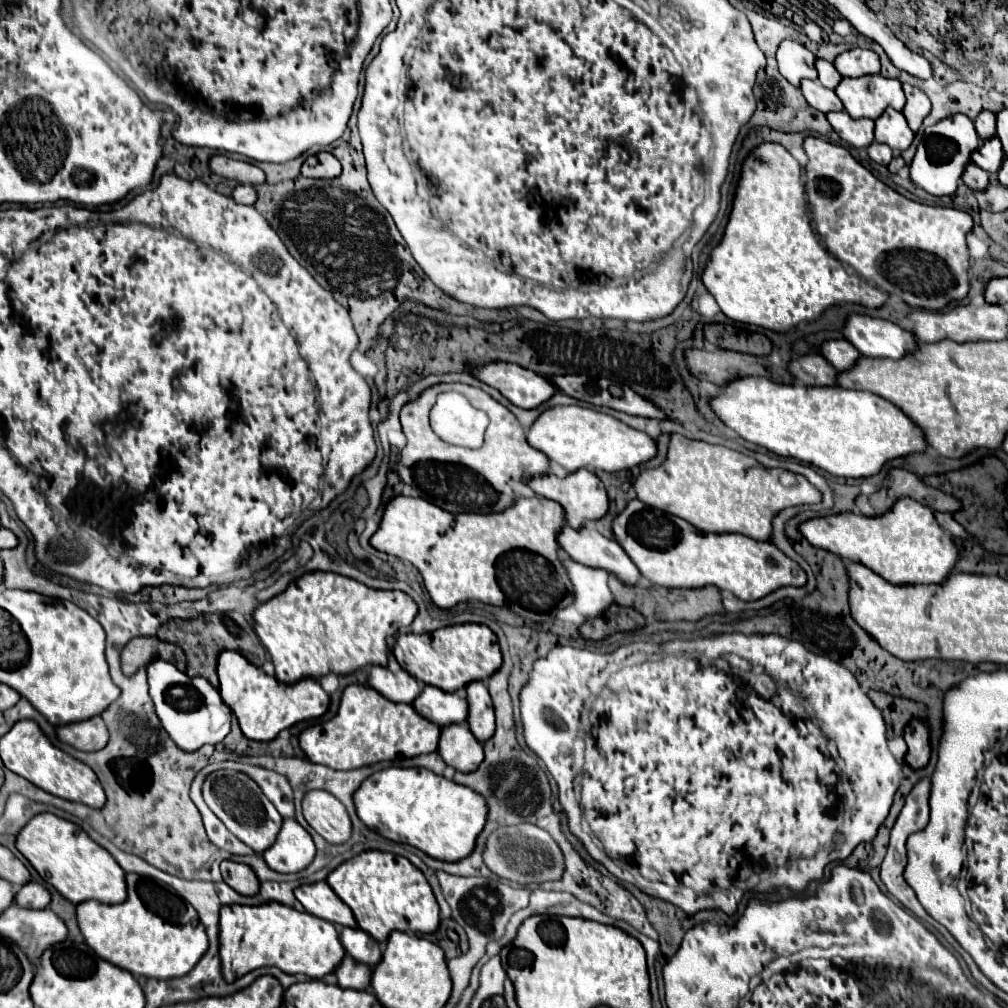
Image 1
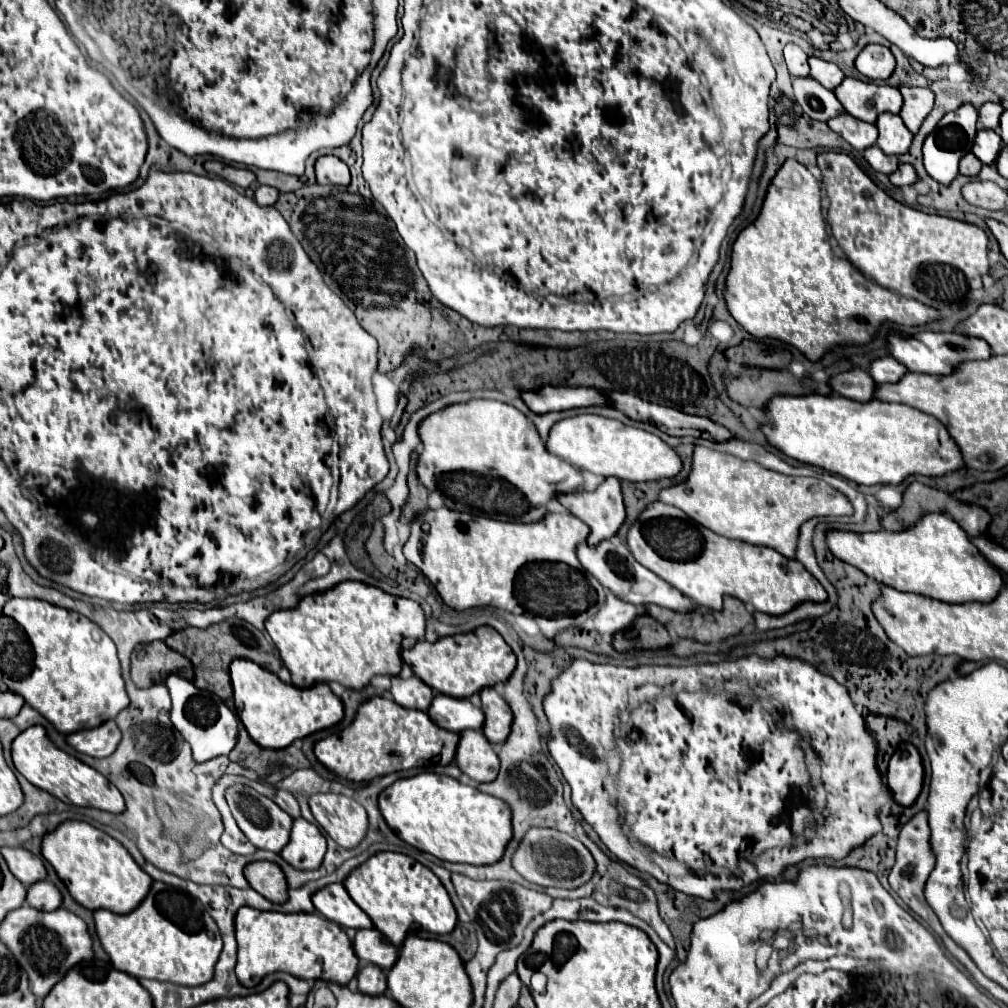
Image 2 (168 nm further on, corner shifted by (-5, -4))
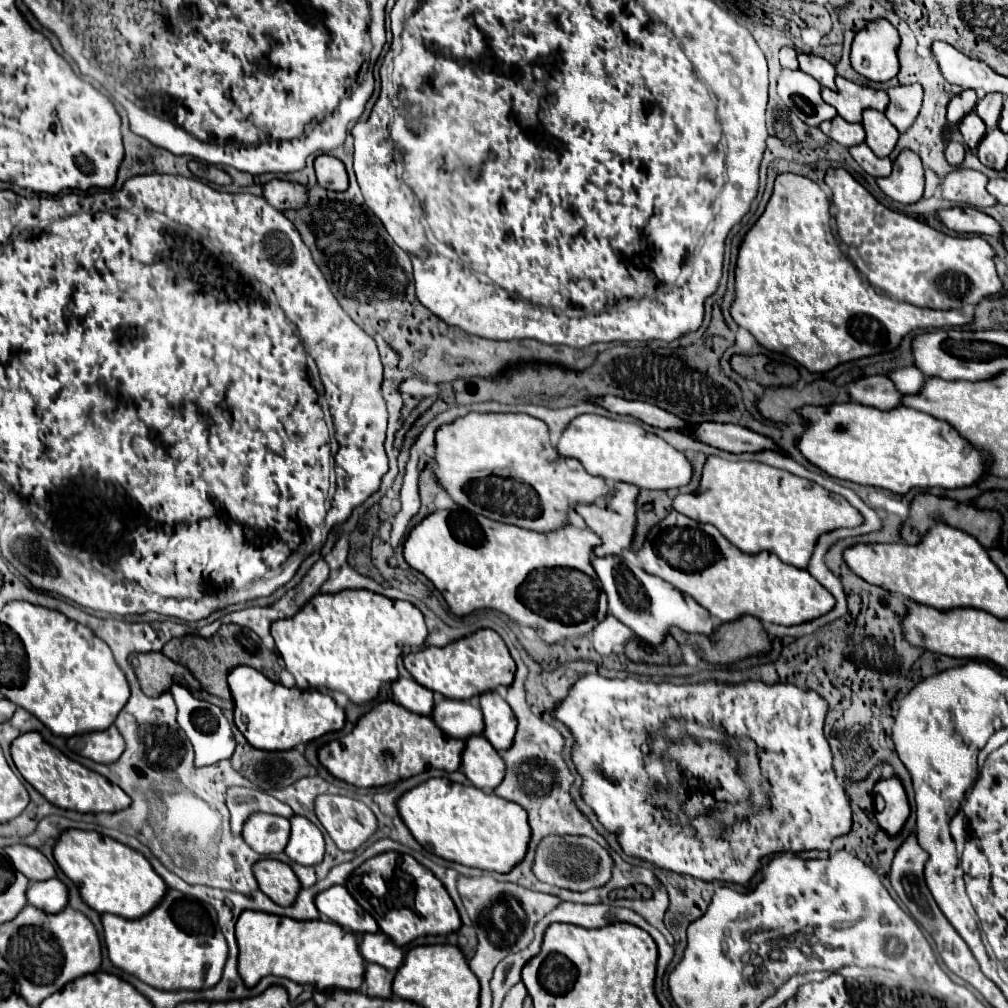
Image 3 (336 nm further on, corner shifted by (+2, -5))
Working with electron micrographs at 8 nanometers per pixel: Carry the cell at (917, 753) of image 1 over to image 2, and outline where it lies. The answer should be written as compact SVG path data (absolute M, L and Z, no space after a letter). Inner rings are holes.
M911 743L899 745L889 761L887 787L893 801L901 807L911 807L923 785L923 765L917 749Z

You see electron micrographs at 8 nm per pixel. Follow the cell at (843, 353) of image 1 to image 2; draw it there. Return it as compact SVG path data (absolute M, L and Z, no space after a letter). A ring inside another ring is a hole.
M883 357L871 363L869 373L877 383L897 383L905 373L909 373L909 369L893 357Z

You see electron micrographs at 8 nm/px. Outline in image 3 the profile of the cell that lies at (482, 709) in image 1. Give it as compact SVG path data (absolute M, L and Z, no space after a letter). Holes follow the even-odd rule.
M484 692L480 694L480 708L484 712L484 736L486 740L498 748L510 748L516 732L516 718L508 702L498 692Z

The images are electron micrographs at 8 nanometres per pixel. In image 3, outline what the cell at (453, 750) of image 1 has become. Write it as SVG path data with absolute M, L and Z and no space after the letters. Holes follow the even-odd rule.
M470 736L462 750L462 772L480 790L492 792L504 776L504 760L484 736Z

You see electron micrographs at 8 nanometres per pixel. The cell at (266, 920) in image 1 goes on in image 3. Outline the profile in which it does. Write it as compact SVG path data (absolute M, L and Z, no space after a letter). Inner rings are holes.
M246 910L240 914L236 922L236 942L238 942L238 974L242 976L246 986L256 986L260 978L274 974L274 976L284 976L290 978L298 984L310 984L316 990L326 988L342 988L342 990L358 990L362 984L362 972L364 972L364 960L358 952L358 944L352 932L346 928L334 924L334 922L324 922L324 920L294 920L286 916L276 916L268 912L254 912Z

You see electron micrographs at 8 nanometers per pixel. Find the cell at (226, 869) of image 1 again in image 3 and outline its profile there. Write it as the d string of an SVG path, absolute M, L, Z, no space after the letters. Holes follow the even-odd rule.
M260 860L252 866L258 888L278 906L290 906L300 890L292 868L278 860Z

